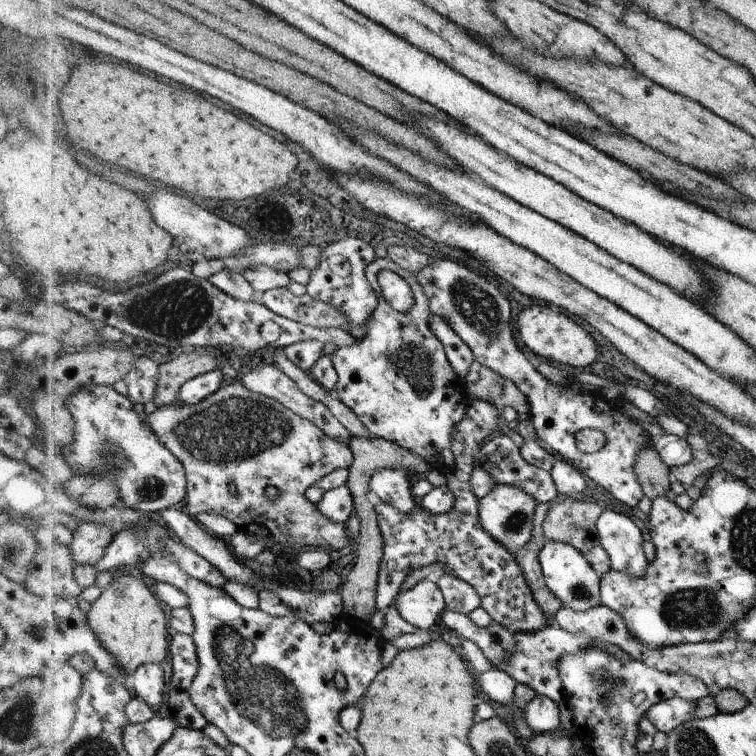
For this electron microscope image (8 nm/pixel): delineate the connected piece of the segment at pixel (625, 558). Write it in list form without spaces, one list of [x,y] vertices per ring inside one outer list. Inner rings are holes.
[[[603,510],[596,523],[600,546],[610,556],[610,569],[624,572],[630,578],[642,578],[646,574],[645,548],[638,526],[624,514]]]

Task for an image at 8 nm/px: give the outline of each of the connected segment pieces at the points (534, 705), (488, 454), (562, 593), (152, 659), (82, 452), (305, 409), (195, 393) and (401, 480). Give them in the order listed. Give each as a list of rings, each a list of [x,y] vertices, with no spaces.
[[[536,695],[522,710],[528,728],[535,734],[552,734],[561,728],[561,706],[547,696]]]
[[[497,434],[491,439],[484,441],[480,447],[480,452],[474,457],[475,462],[472,463],[473,466],[481,466],[492,474],[494,482],[496,485],[506,485],[506,486],[518,486],[520,490],[524,490],[528,496],[534,496],[536,502],[551,502],[553,498],[558,496],[558,488],[552,480],[551,470],[544,470],[544,468],[538,468],[534,464],[528,464],[518,446],[505,434]]]
[[[545,540],[539,552],[539,563],[544,574],[544,582],[556,598],[562,600],[565,608],[576,612],[586,612],[601,604],[601,578],[599,573],[589,563],[588,557],[568,542]]]
[[[126,574],[112,581],[88,614],[98,638],[116,656],[120,668],[130,679],[144,664],[162,664],[171,654],[168,614],[162,608],[154,588],[148,586],[141,577]]]
[[[113,385],[88,386],[80,392],[76,390],[76,394],[67,401],[65,407],[73,419],[70,432],[74,433],[74,448],[66,460],[76,475],[102,478],[110,476],[121,490],[116,494],[117,500],[128,508],[149,515],[159,515],[168,507],[187,500],[190,484],[185,464],[158,438],[158,434],[150,426],[148,412],[138,406],[129,395],[120,394]]]
[[[255,360],[248,369],[242,368],[243,373],[240,374],[237,380],[244,382],[252,392],[260,392],[260,394],[274,398],[274,400],[280,400],[282,404],[294,410],[301,417],[305,417],[309,421],[314,421],[314,424],[317,424],[318,428],[321,428],[325,432],[325,435],[330,436],[332,440],[338,440],[344,446],[350,446],[352,434],[345,426],[340,424],[340,421],[332,413],[328,412],[327,406],[323,402],[316,401],[307,394],[304,394],[298,388],[296,382],[294,382],[294,378],[290,378],[282,369],[276,367],[270,366],[270,364],[264,366],[259,360]]]
[[[220,369],[197,376],[194,380],[190,380],[182,392],[180,392],[179,402],[186,406],[194,406],[204,402],[206,398],[214,396],[221,388],[226,372]]]
[[[403,469],[378,470],[372,474],[368,488],[381,498],[383,503],[393,505],[400,514],[416,510],[419,505],[412,496],[412,486]]]

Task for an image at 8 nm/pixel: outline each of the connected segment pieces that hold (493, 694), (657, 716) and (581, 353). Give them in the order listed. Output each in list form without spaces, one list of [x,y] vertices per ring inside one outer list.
[[[493,668],[488,672],[478,673],[478,690],[492,702],[512,705],[516,686],[517,681],[502,670]]]
[[[674,697],[655,704],[645,716],[657,727],[658,731],[669,733],[676,730],[679,724],[697,719],[696,705],[696,702],[692,702],[692,700]]]
[[[548,305],[524,306],[524,310],[518,314],[518,334],[522,342],[528,346],[534,356],[574,366],[574,368],[584,368],[590,366],[598,352],[596,352],[596,342],[592,340],[591,334],[588,334],[584,328],[580,328],[576,322],[564,315],[562,312],[552,310]]]

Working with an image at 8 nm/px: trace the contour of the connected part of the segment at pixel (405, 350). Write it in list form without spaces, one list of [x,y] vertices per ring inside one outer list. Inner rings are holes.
[[[375,256],[374,260],[366,266],[365,275],[368,284],[372,286],[378,298],[378,304],[364,324],[365,336],[355,339],[350,346],[336,349],[332,354],[332,364],[338,375],[338,382],[334,386],[335,395],[358,416],[358,420],[372,432],[373,436],[395,442],[400,448],[422,458],[431,466],[438,464],[438,458],[443,457],[449,471],[456,464],[451,450],[452,430],[456,424],[462,422],[466,414],[466,398],[462,394],[460,382],[454,380],[456,374],[445,352],[445,345],[438,340],[433,329],[430,328],[430,318],[433,314],[429,308],[429,297],[418,284],[416,273],[400,268],[388,257]],[[382,270],[392,270],[398,273],[412,288],[416,304],[408,312],[396,312],[384,300],[380,284],[378,284],[378,272]]]

